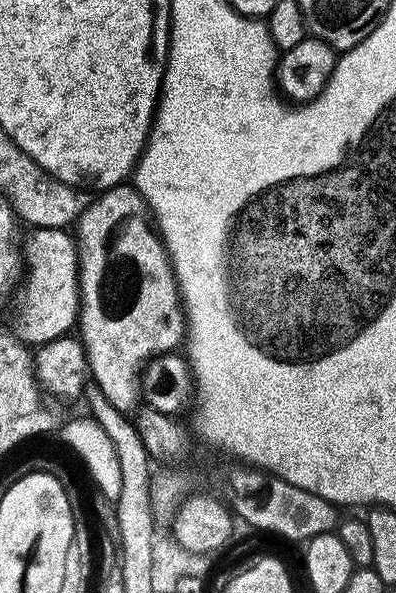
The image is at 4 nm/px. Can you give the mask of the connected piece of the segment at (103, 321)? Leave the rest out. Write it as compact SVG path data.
M124 183L114 185L111 189L102 190L96 201L86 202L85 208L80 212L78 221L73 226L73 236L78 245L78 275L79 275L79 316L77 324L77 337L83 344L84 355L87 357L90 376L100 385L101 391L113 407L122 411L136 408L141 397L141 374L145 366L155 358L165 353L174 353L184 344L187 331L187 318L183 315L183 302L179 296L179 285L175 282L175 272L171 260L167 258L167 249L163 246L163 238L157 232L157 226L151 216L151 209L145 199L139 194L134 184Z

